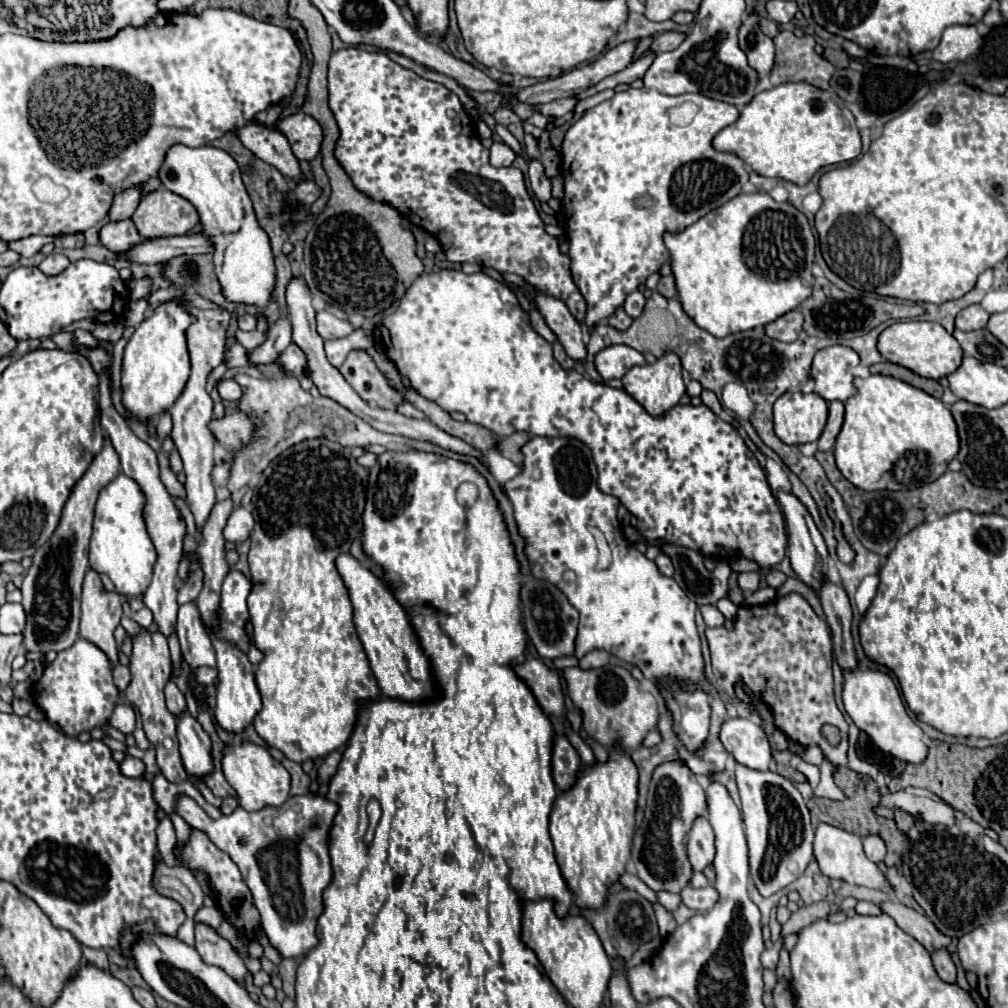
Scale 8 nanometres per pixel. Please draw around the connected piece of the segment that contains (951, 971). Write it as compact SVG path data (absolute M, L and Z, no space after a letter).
M936 950L932 954L932 960L934 960L934 968L938 972L938 976L948 982L948 984L954 984L956 982L956 966L950 958L950 954L946 950Z

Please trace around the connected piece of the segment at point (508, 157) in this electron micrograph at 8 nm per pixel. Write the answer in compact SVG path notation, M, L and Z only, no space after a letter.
M494 142L490 148L490 164L492 166L510 166L514 162L514 152L502 142Z

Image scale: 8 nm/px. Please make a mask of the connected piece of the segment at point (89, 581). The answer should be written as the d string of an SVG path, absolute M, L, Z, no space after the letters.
M88 568L82 586L82 620L80 636L102 648L112 666L118 662L118 646L114 640L114 628L122 618L122 600L116 592L108 592L102 586L100 574Z

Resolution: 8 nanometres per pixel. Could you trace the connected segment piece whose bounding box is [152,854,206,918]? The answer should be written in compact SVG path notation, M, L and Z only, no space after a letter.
M156 854L156 868L154 868L154 878L152 884L158 894L176 900L188 918L196 914L196 910L204 904L204 892L194 878L192 872L184 866L166 866L162 856Z

